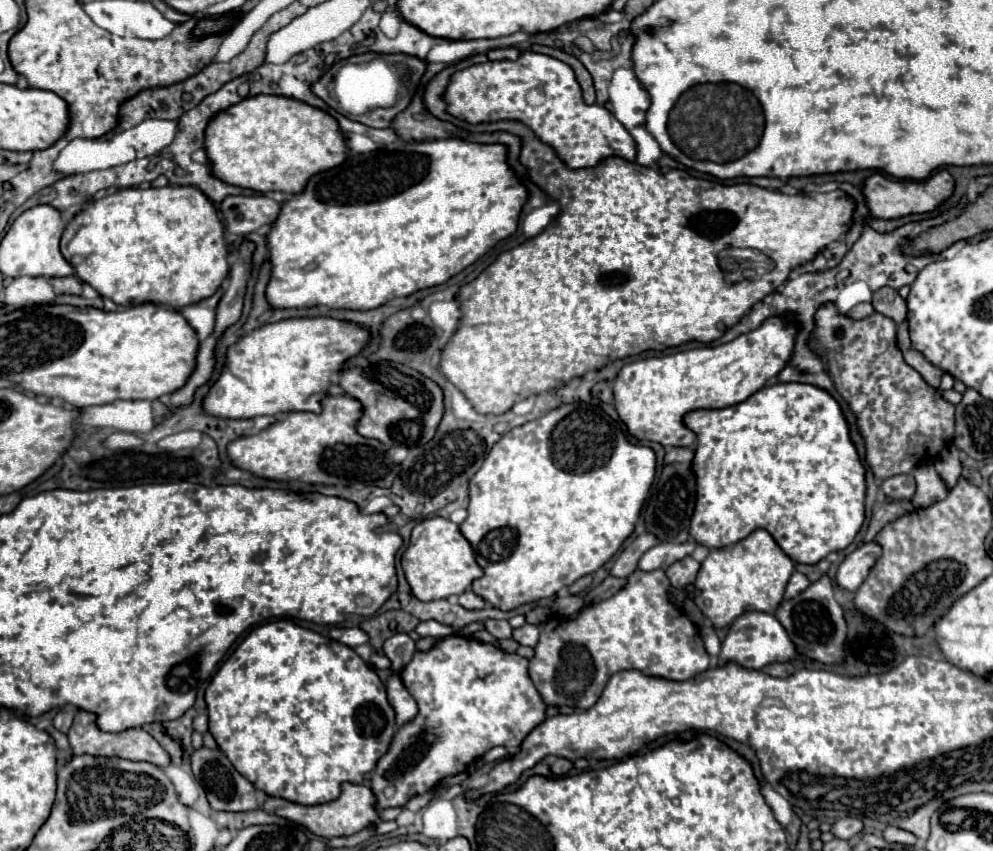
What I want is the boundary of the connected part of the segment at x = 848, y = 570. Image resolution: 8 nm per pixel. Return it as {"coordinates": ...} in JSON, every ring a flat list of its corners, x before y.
{"coordinates":[[866,542,860,548,856,548,850,556,844,558,844,562,838,568,836,574,838,586,850,592,858,590,858,586,866,580,870,568,880,558,880,554,882,554,882,546,876,542]]}

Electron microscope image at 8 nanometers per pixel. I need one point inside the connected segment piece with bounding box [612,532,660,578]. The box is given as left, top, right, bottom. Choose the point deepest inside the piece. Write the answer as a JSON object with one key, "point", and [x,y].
{"point":[627,562]}

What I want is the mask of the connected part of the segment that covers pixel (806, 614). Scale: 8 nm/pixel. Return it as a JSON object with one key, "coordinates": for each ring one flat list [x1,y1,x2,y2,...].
{"coordinates":[[822,576,818,584,812,582,808,590,804,590,796,598,780,602,774,616,788,632,798,654,818,660,822,664,834,664,834,662,840,662,840,658,844,658,844,638,846,638,844,612,834,600,834,588,828,576]]}

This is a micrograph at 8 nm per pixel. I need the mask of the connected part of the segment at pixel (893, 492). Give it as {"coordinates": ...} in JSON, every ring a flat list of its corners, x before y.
{"coordinates":[[912,474,892,476,892,478,884,480,880,486,888,498,896,498,896,500,902,500,902,498,910,500,916,492,916,480]]}

